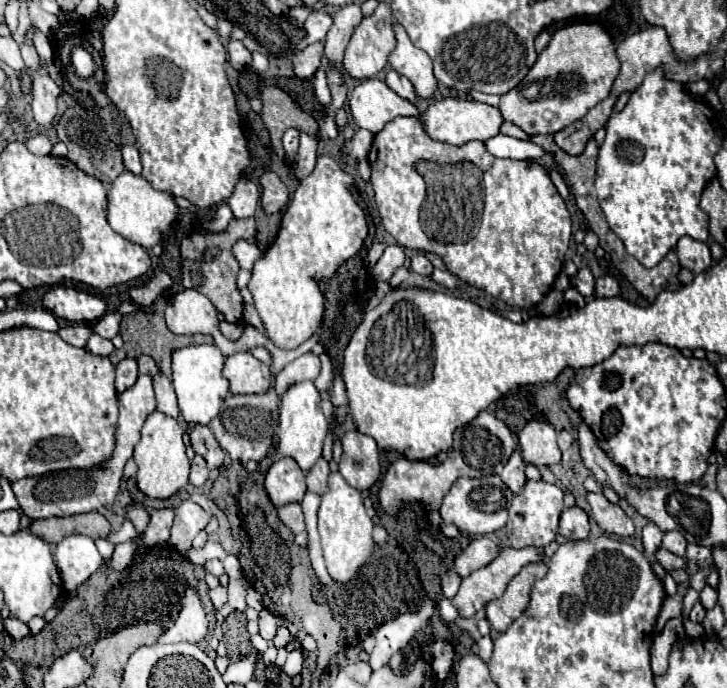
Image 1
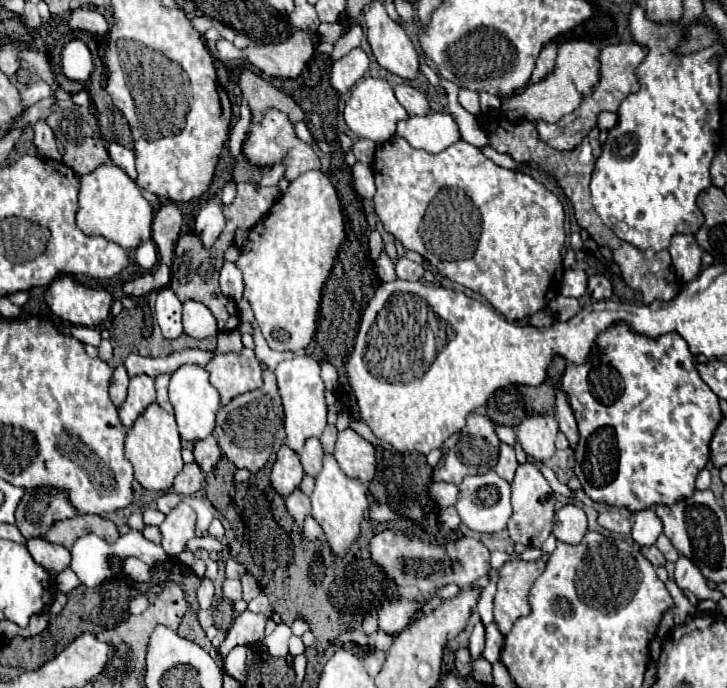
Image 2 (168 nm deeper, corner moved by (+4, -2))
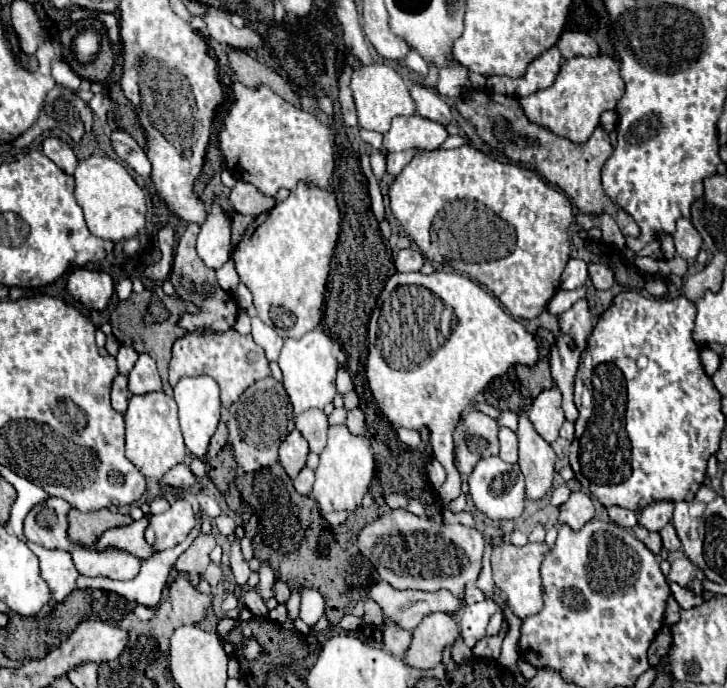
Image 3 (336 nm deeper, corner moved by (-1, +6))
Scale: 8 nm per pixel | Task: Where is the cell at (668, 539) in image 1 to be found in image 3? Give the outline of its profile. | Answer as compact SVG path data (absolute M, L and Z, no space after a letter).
M670 523L660 529L660 537L662 537L664 549L668 549L668 551L678 551L682 547L680 539L678 539L678 535L676 535L676 531L674 531L674 527Z

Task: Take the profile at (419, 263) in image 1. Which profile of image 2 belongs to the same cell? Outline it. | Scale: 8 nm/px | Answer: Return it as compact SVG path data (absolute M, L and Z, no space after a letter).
M401 257L401 259L397 259L397 263L395 263L395 273L397 273L399 279L419 281L421 275L423 275L423 271L425 271L425 269L423 269L419 263L409 261L407 257Z

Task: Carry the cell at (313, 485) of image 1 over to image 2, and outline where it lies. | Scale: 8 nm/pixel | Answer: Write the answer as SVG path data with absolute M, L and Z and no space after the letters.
M309 437L305 441L305 445L303 445L303 449L299 451L299 457L301 457L305 473L317 477L317 473L321 469L321 459L323 459L323 447L321 447L319 439L317 437Z

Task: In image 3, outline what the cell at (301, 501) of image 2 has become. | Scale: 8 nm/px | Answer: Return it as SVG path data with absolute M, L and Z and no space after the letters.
M304 467L304 469L298 473L298 477L294 479L294 487L296 487L296 491L298 491L300 495L308 497L308 495L312 493L312 485L314 485L314 471L310 471L308 467Z

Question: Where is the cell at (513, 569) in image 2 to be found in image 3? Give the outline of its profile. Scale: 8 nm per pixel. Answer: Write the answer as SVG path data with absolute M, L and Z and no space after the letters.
M502 543L494 547L492 553L492 571L496 587L504 593L508 607L512 613L516 613L520 619L534 615L542 609L542 583L540 583L540 563L544 556L550 551L545 543L530 543L524 547L514 547L510 543Z

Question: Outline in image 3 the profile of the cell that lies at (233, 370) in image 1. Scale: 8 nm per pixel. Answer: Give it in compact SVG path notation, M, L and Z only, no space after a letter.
M236 331L226 333L188 333L186 337L178 339L172 347L172 361L170 361L170 385L174 387L180 377L186 375L210 375L220 385L220 399L222 407L230 407L252 383L270 375L268 361L264 357L264 349L258 347L252 335L240 335Z

